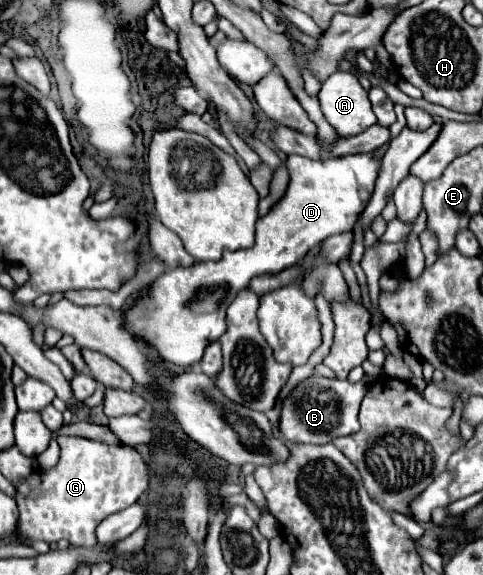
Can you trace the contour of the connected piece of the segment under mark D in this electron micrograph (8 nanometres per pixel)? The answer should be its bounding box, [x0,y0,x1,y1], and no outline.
[122,154,380,368]

